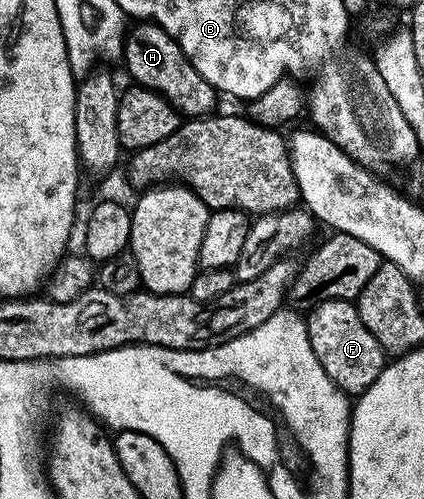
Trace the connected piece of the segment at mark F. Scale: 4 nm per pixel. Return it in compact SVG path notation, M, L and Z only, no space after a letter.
M334 298L328 302L316 302L310 310L311 314L306 315L309 344L313 344L313 356L321 360L325 376L329 376L336 388L348 396L365 393L369 384L381 376L389 358L383 353L381 344L377 344L373 332L361 324L358 305L346 298Z

